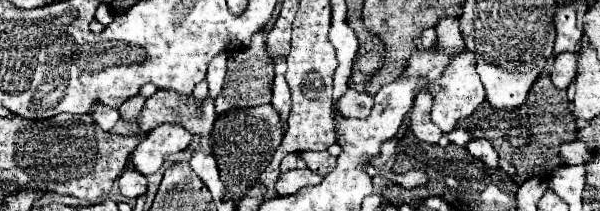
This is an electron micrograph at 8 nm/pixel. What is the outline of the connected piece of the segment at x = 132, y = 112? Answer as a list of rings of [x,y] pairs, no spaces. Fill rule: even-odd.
[[[134,95],[132,99],[128,99],[126,103],[122,103],[122,107],[118,109],[120,111],[120,115],[124,117],[124,119],[130,119],[130,121],[136,121],[138,119],[138,115],[140,115],[140,109],[142,109],[142,105],[144,105],[144,97],[142,95]]]

